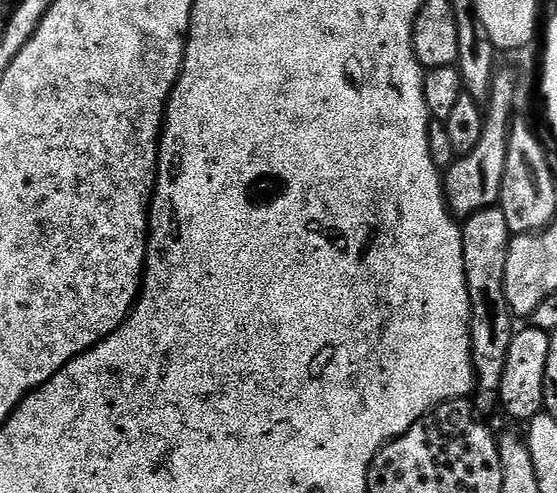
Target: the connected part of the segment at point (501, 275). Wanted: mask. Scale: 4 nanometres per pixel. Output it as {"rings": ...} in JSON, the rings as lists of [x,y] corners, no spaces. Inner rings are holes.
{"rings":[[[498,207],[477,211],[462,222],[461,228],[465,283],[469,287],[471,304],[471,362],[475,368],[477,386],[473,401],[478,412],[487,415],[491,408],[496,408],[499,400],[501,375],[505,375],[509,343],[517,332],[517,321],[505,295],[505,263],[509,259],[513,234],[509,231],[509,223],[505,223],[505,215]]]}

